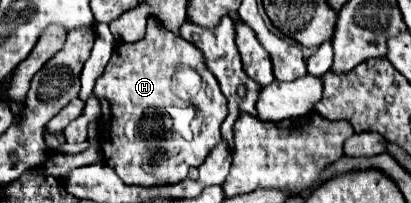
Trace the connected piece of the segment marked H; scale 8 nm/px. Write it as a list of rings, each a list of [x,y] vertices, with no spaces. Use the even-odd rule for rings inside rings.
[[[156,16],[148,18],[146,34],[138,42],[116,42],[110,62],[94,84],[94,96],[102,106],[98,118],[98,142],[104,162],[124,184],[136,186],[176,184],[184,180],[188,168],[200,166],[208,152],[220,142],[220,124],[228,114],[228,104],[220,92],[220,84],[206,68],[202,50],[166,30]],[[182,66],[190,66],[202,76],[200,96],[190,104],[194,116],[188,120],[188,134],[180,134],[174,128],[174,118],[170,114],[174,106],[180,106],[180,98],[170,90],[170,82],[174,72]]]

